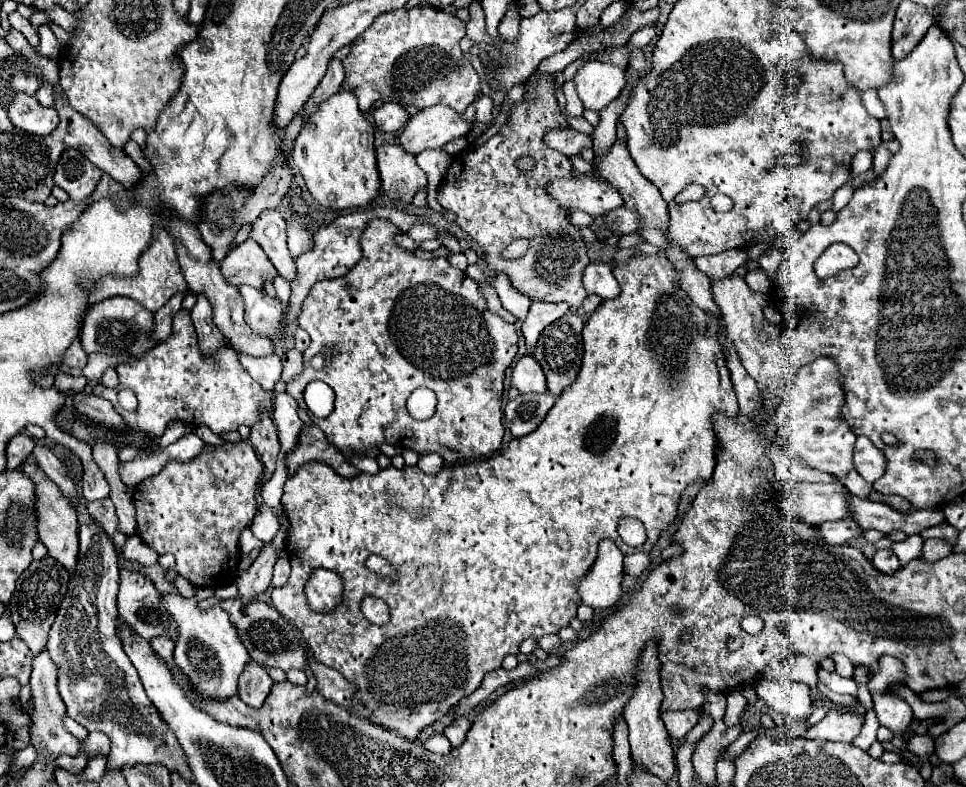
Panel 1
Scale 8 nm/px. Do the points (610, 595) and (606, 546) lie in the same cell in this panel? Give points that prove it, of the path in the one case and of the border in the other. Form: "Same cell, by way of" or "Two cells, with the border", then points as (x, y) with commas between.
Same cell, by way of (610, 582)

